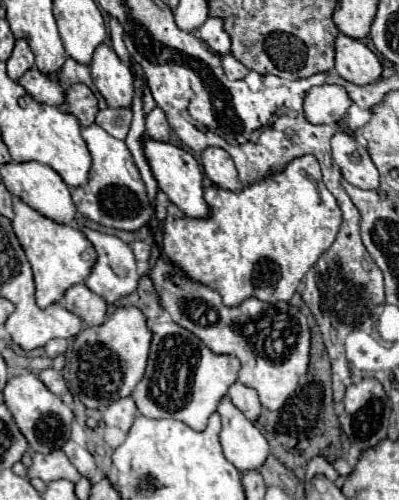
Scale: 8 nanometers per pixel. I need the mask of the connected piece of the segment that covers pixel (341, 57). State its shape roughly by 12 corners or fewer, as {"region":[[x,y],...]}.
{"region":[[336,37],[336,73],[382,79],[382,61],[358,39]]}

